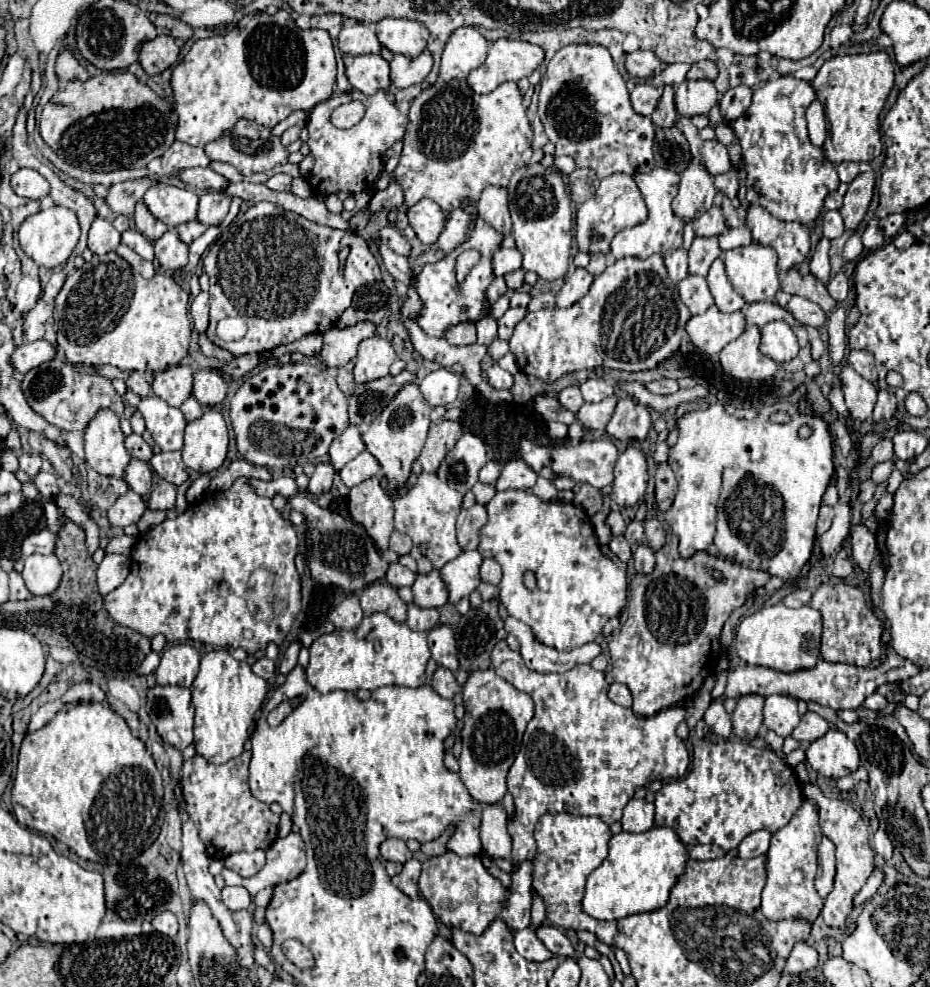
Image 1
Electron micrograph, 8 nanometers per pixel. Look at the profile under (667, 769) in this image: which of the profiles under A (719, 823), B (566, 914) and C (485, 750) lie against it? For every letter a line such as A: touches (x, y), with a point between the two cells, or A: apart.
A: touches (682, 776)
B: touches (566, 812)
C: touches (526, 725)

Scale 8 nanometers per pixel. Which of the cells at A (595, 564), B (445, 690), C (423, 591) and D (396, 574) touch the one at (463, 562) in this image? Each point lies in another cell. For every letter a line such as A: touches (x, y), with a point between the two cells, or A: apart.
A: touches (480, 553)
B: apart
C: touches (446, 585)
D: apart

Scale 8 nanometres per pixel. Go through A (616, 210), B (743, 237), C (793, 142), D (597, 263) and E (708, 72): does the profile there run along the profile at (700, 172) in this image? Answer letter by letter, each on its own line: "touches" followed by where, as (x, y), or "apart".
A: apart
B: apart
C: apart
D: apart
E: apart

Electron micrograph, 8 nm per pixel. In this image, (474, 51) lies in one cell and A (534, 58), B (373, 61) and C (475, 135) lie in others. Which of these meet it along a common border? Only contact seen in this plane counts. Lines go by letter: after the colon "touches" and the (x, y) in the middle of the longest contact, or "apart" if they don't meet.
A: touches (481, 64)
B: apart
C: touches (452, 78)

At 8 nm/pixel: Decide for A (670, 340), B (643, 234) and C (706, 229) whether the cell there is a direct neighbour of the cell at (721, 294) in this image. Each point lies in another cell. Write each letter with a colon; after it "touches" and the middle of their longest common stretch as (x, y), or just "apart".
A: apart
B: apart
C: apart

